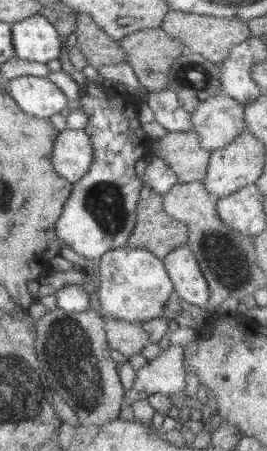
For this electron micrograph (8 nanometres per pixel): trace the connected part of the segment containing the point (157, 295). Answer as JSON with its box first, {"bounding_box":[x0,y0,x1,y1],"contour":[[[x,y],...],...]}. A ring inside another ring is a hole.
{"bounding_box":[93,248,174,325],"contour":[[[141,248],[108,250],[100,257],[98,273],[93,279],[102,308],[101,314],[135,325],[163,317],[164,306],[174,293],[172,279],[168,276],[163,261],[152,252]]]}

